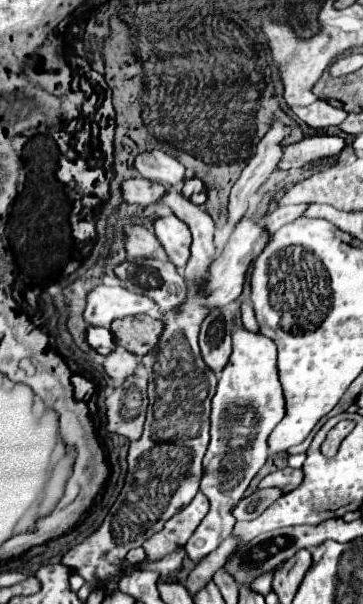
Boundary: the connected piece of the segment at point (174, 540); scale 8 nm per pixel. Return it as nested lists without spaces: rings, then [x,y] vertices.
[[[198,493],[188,507],[184,507],[172,519],[168,519],[164,529],[142,545],[146,549],[146,561],[150,563],[160,561],[174,549],[184,547],[206,513],[208,513],[208,499],[204,493]]]

